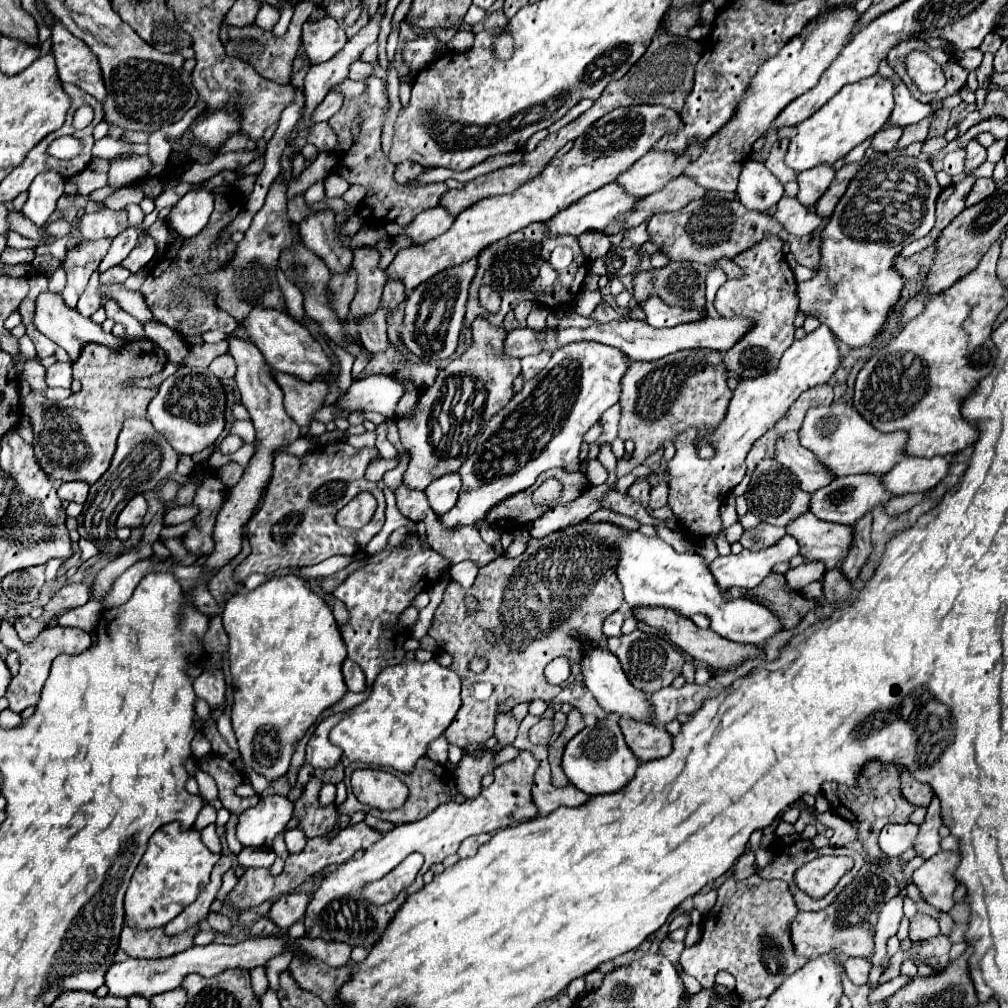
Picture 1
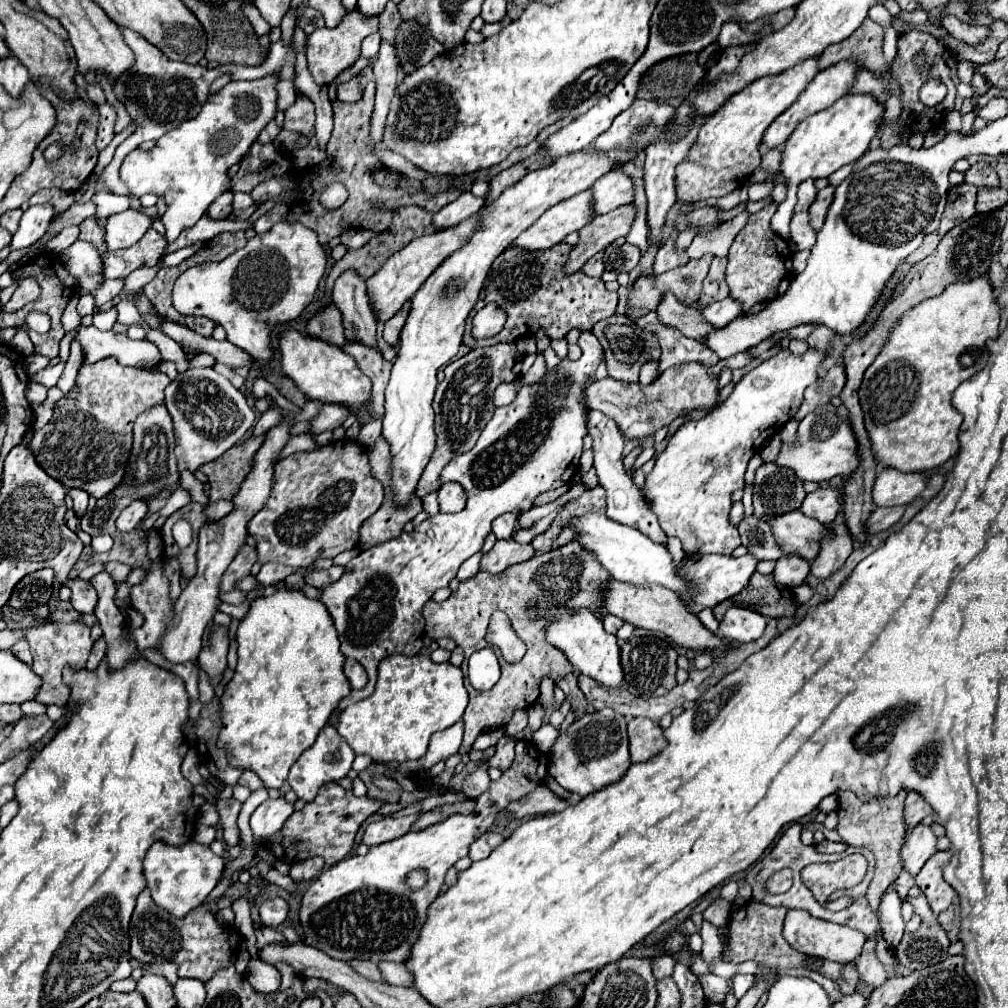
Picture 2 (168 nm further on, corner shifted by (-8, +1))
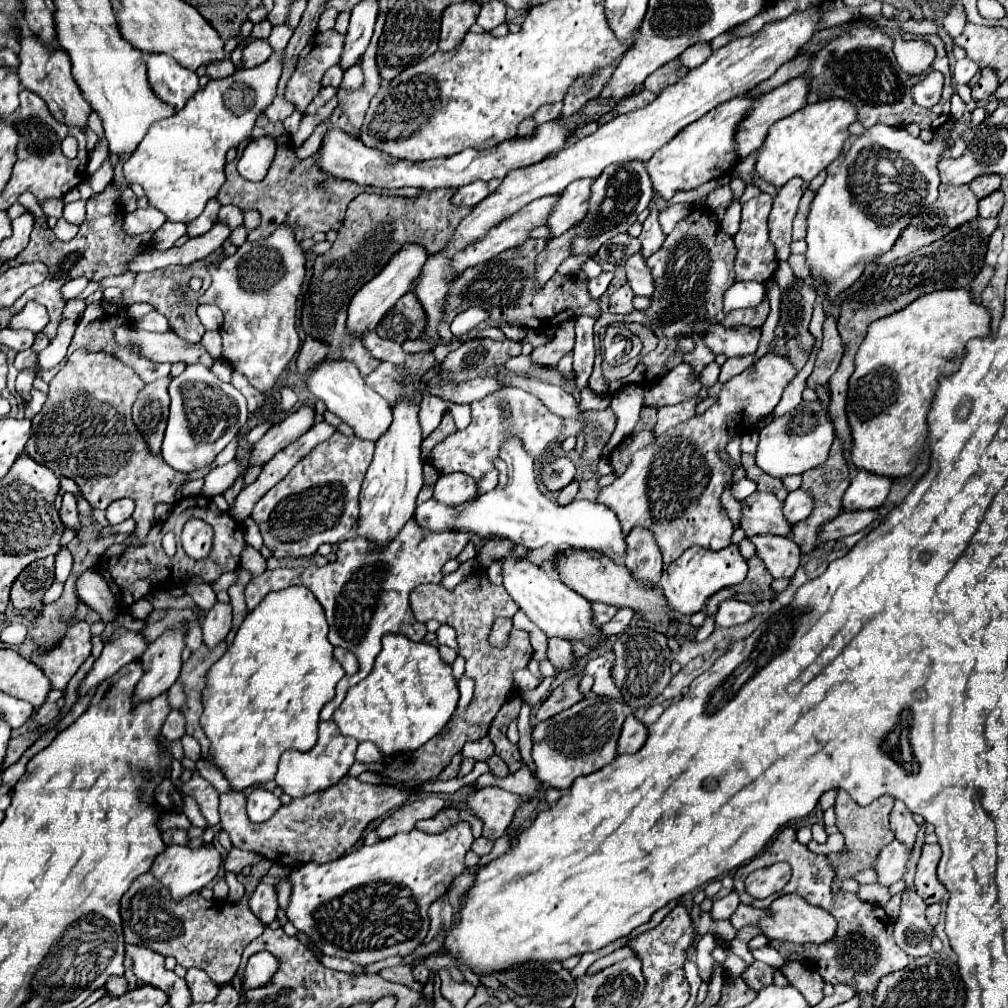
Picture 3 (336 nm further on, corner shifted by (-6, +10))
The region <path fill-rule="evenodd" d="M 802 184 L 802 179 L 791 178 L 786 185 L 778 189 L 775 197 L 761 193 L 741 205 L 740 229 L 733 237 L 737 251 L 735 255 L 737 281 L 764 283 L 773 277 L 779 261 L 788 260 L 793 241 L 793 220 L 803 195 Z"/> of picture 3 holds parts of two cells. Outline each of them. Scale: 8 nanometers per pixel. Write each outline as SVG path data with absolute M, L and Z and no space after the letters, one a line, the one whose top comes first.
M795 177L780 187L768 216L770 242L778 261L787 261L791 255L793 220L803 195L802 184L802 179Z
M767 193L758 194L755 198L741 205L742 218L737 234L733 237L736 248L735 274L737 281L753 281L764 283L778 266L775 248L770 242L768 216L774 203L774 197Z

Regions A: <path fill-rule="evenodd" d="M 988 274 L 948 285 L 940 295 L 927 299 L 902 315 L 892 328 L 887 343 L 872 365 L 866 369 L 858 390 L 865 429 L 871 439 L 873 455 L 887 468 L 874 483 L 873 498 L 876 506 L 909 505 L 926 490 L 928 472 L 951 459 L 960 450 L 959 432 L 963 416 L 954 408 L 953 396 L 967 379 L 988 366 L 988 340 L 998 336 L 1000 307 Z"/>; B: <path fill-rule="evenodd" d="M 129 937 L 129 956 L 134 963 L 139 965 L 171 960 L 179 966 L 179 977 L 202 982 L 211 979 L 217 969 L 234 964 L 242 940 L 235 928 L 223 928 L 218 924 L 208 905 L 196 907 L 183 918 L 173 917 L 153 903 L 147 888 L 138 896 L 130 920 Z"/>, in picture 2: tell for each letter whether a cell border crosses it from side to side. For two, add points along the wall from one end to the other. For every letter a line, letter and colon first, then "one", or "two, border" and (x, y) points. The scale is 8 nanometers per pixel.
A: two, border (887, 467), (892, 466), (903, 471), (925, 471), (927, 473)
B: one

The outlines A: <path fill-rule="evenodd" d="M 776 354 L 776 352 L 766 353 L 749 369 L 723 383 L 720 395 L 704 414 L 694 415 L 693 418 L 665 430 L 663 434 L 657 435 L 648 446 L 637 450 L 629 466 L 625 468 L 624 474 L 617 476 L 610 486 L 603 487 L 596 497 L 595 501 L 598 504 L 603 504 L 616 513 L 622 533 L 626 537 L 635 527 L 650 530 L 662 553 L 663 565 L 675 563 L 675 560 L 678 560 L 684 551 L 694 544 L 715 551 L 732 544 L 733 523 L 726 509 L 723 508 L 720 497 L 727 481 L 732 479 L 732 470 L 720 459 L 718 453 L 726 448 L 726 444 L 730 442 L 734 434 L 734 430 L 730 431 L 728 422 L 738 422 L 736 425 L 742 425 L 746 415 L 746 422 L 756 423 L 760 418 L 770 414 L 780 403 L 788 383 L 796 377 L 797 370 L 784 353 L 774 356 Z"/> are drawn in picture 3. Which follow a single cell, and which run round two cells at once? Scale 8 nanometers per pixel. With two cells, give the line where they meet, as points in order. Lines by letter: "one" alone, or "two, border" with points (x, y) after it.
A: one

